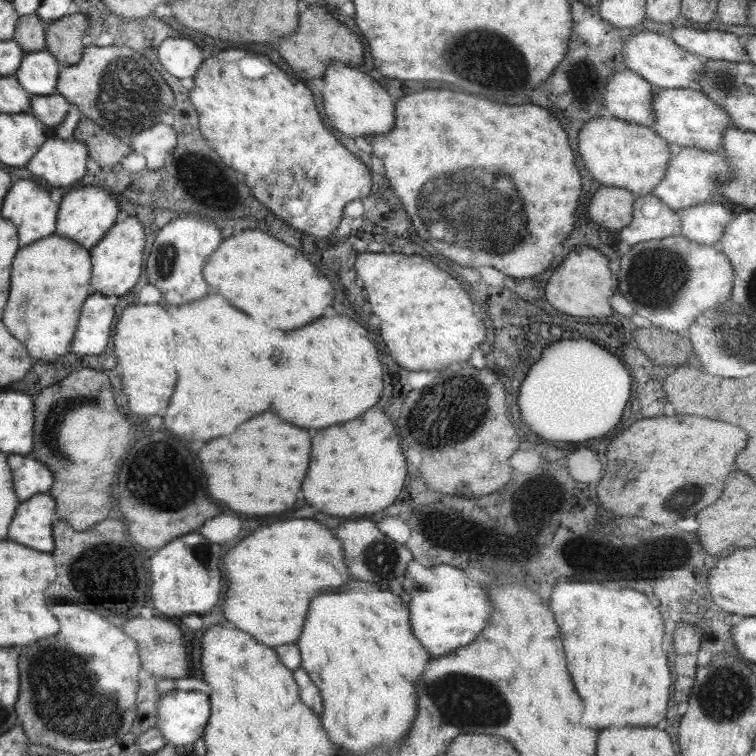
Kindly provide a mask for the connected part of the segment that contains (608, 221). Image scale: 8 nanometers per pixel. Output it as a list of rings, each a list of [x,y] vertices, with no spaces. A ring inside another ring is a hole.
[[[599,186],[587,207],[589,220],[603,230],[618,231],[631,220],[635,196],[624,188]]]

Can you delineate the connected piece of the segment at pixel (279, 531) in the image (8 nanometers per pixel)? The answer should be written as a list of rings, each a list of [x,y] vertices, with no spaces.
[[[303,518],[257,528],[225,554],[223,568],[227,592],[221,610],[225,618],[269,648],[296,644],[309,600],[349,582],[339,540],[317,522]]]

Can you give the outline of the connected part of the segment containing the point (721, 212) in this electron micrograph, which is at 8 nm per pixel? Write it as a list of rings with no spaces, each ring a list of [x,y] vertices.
[[[718,202],[699,203],[676,211],[681,218],[679,234],[697,244],[712,246],[719,242],[733,212]]]

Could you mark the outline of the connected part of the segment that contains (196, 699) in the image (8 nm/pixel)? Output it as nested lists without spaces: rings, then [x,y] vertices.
[[[174,689],[160,696],[155,727],[165,737],[165,744],[185,746],[203,736],[209,718],[209,700],[205,693]]]

